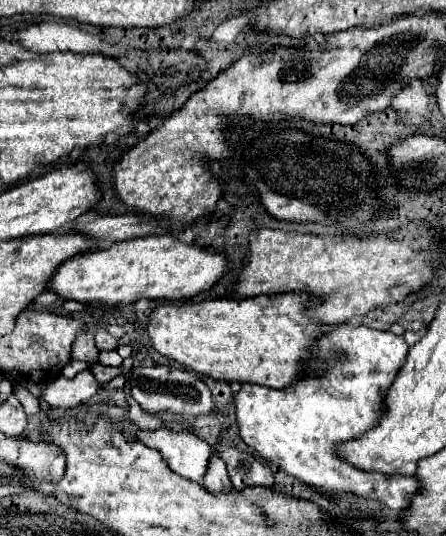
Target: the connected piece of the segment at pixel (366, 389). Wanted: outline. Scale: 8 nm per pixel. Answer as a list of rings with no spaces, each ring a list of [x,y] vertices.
[[[363,325],[335,327],[315,345],[317,357],[313,365],[325,367],[325,375],[309,373],[283,389],[251,383],[241,385],[235,393],[241,439],[263,459],[275,463],[305,485],[323,487],[335,493],[353,493],[403,513],[409,509],[411,497],[419,491],[417,477],[363,471],[337,457],[337,445],[361,437],[379,423],[385,411],[385,395],[391,389],[397,371],[403,367],[407,351],[409,347],[403,337],[397,337],[391,331],[375,331]]]

